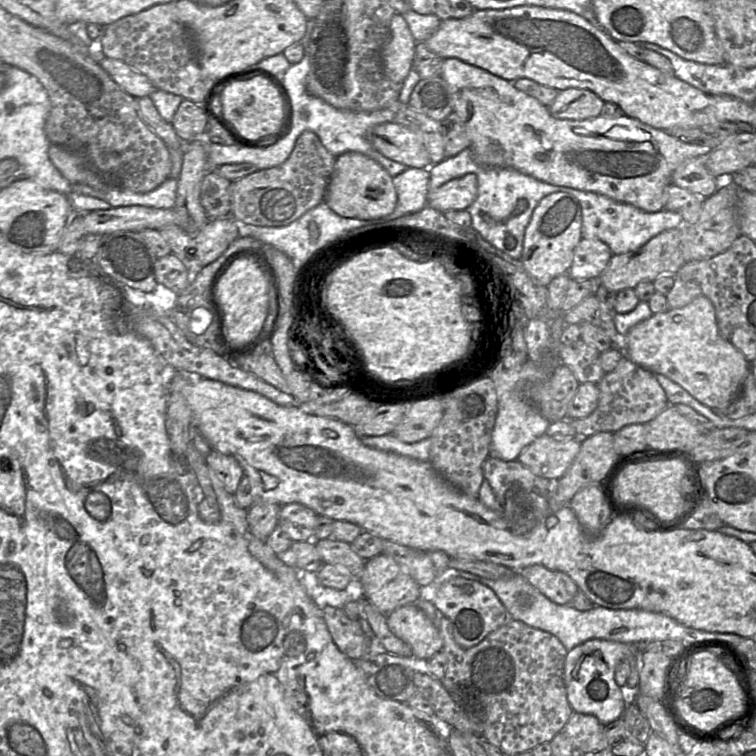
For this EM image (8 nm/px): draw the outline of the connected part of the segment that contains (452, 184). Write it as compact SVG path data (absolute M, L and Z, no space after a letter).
M474 174L452 179L429 193L427 205L441 212L467 210L475 201L478 181Z

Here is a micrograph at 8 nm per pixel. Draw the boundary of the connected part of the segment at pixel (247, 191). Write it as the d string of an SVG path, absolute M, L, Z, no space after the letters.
M311 131L303 132L289 158L279 166L231 181L231 217L237 223L281 227L299 219L325 200L337 157Z

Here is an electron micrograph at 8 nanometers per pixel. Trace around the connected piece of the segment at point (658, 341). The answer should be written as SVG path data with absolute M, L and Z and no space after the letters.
M705 296L682 308L653 314L632 327L622 340L625 357L653 374L668 377L713 410L728 407L739 396L750 372L751 363L721 335L714 305Z

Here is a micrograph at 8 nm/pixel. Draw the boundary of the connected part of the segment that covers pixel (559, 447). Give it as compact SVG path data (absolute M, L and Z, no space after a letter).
M547 434L526 445L517 460L535 475L556 481L580 451L581 437L553 438Z

